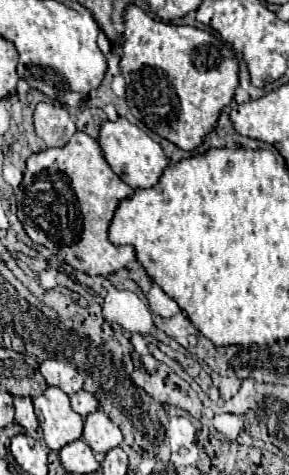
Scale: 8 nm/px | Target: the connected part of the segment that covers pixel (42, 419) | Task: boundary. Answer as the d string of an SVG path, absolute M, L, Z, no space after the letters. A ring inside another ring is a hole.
M49 386L41 396L33 398L33 404L43 438L53 452L81 438L83 418L71 408L69 396L63 390Z

